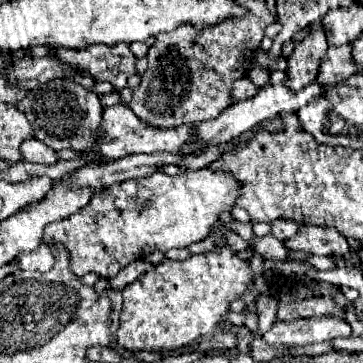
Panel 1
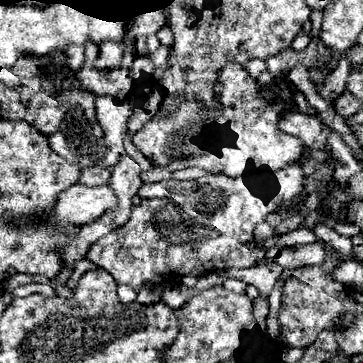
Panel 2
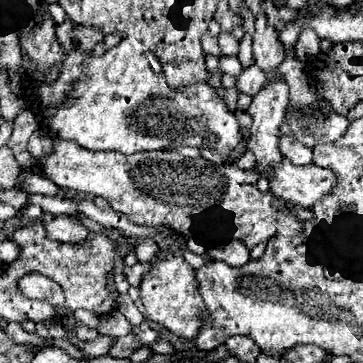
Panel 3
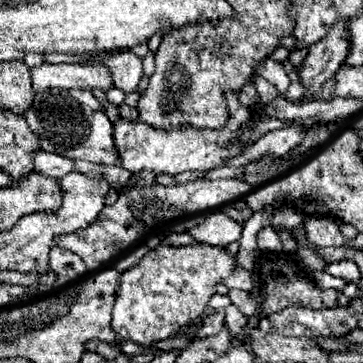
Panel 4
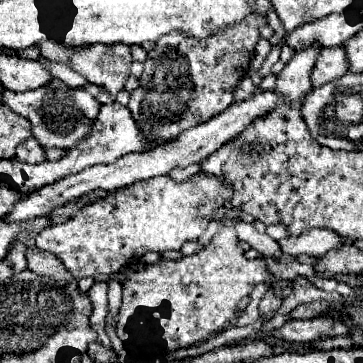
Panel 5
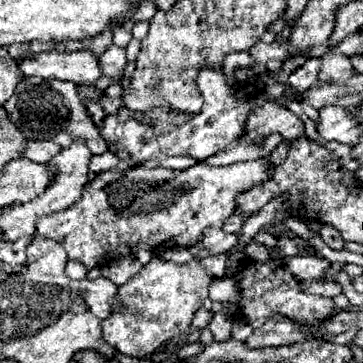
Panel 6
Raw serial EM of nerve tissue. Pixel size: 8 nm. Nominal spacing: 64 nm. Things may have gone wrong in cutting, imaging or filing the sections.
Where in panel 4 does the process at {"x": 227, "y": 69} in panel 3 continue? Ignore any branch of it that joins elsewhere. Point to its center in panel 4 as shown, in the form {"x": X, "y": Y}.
{"x": 126, "y": 69}

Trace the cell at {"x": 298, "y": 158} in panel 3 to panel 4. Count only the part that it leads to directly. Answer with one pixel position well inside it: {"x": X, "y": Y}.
{"x": 55, "y": 166}

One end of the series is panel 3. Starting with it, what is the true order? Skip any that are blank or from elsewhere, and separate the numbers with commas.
3, 2, 6, 4, 1, 5

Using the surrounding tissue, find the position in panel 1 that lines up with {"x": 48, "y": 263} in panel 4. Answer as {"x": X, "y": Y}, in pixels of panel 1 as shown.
{"x": 42, "y": 251}

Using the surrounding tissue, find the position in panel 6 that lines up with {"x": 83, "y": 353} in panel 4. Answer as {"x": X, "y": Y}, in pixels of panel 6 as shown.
{"x": 69, "y": 362}

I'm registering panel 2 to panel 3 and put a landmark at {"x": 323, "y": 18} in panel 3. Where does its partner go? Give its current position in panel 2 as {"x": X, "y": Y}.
{"x": 55, "y": 21}

